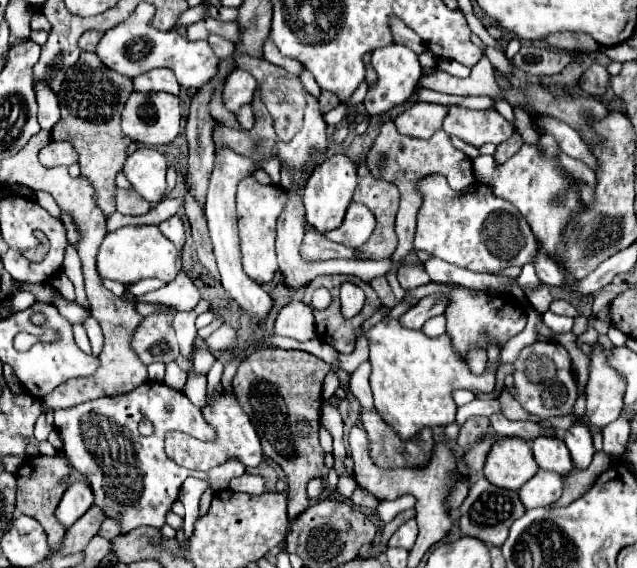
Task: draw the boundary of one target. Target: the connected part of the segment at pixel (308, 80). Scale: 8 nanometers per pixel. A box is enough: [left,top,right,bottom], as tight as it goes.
[299,70,319,96]

